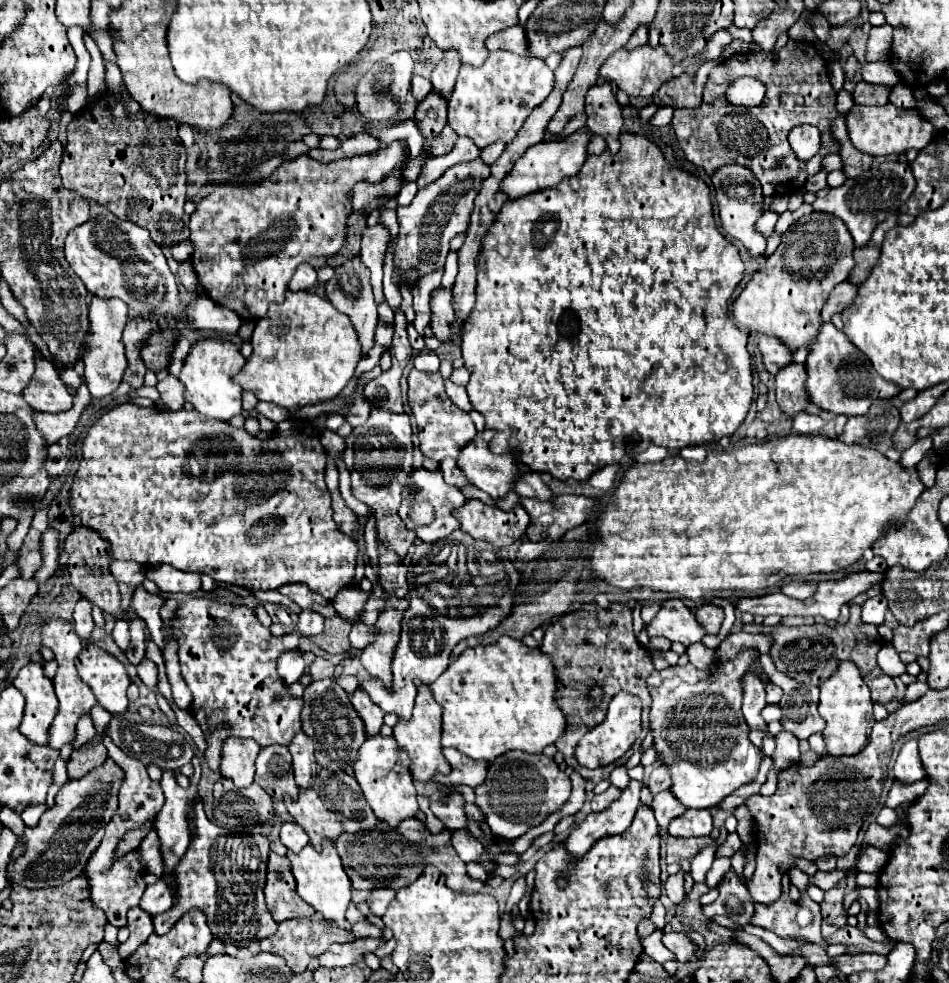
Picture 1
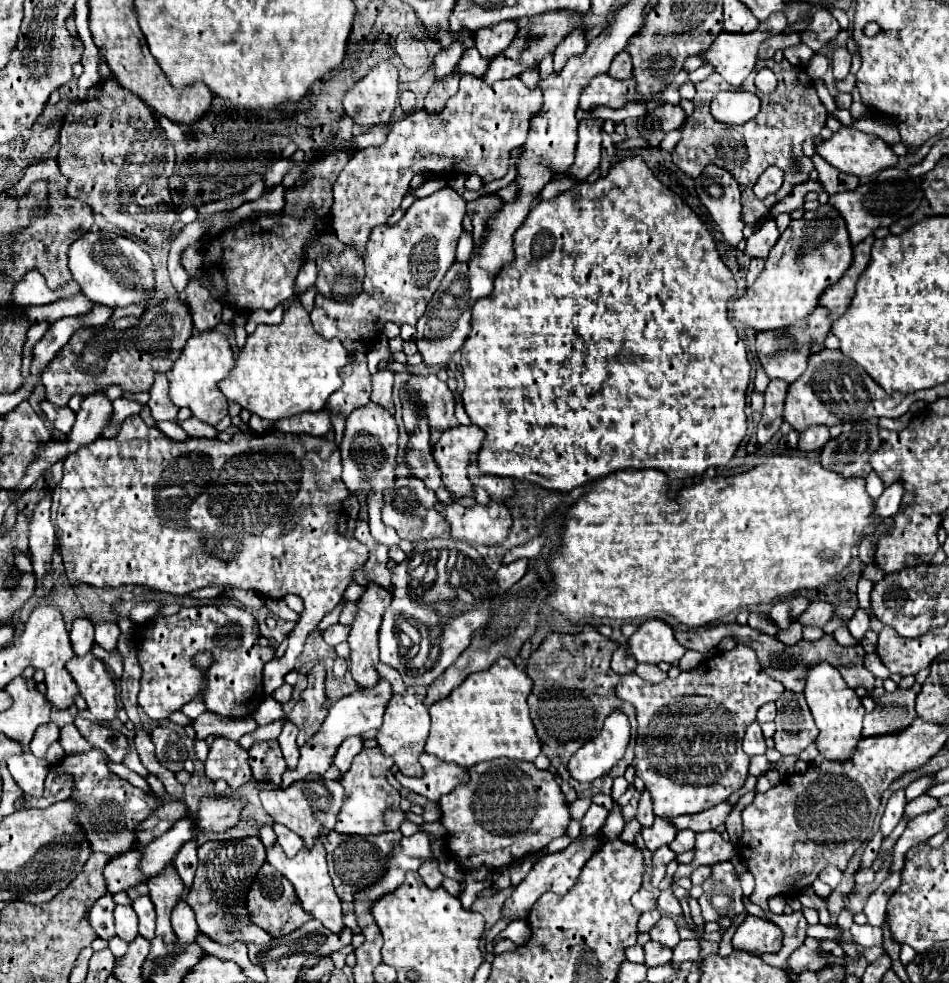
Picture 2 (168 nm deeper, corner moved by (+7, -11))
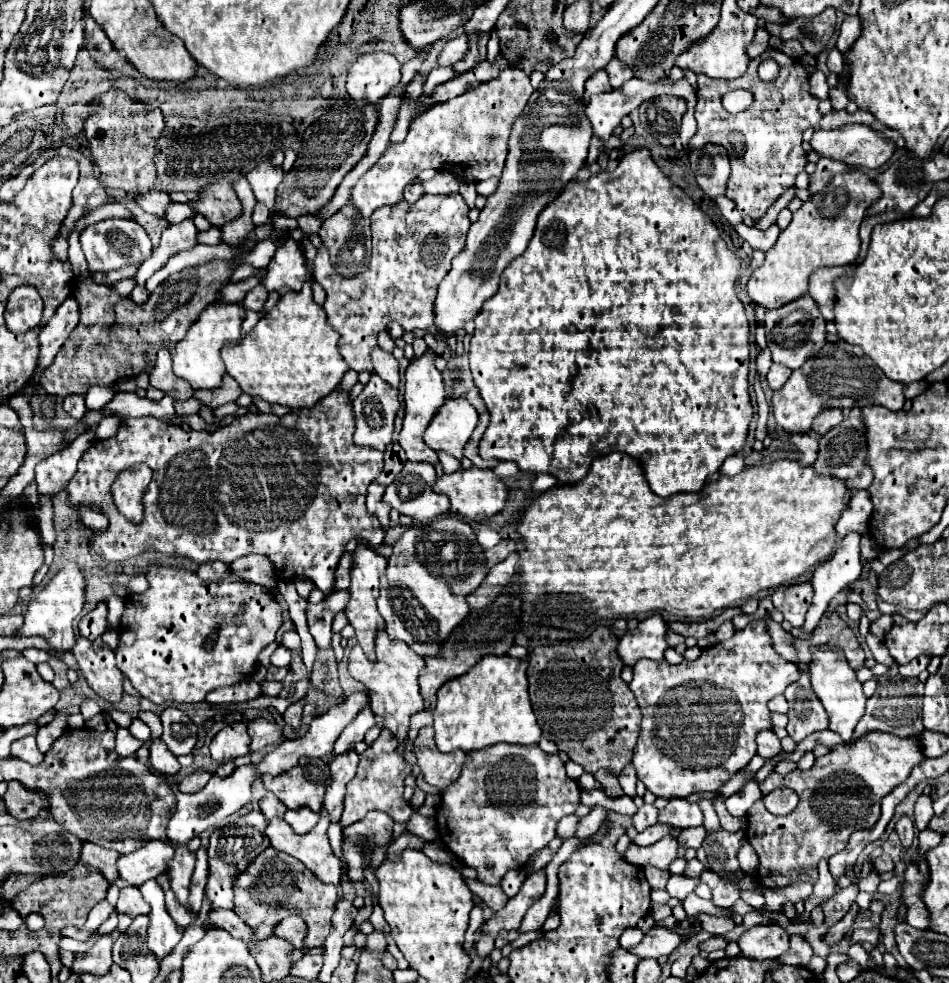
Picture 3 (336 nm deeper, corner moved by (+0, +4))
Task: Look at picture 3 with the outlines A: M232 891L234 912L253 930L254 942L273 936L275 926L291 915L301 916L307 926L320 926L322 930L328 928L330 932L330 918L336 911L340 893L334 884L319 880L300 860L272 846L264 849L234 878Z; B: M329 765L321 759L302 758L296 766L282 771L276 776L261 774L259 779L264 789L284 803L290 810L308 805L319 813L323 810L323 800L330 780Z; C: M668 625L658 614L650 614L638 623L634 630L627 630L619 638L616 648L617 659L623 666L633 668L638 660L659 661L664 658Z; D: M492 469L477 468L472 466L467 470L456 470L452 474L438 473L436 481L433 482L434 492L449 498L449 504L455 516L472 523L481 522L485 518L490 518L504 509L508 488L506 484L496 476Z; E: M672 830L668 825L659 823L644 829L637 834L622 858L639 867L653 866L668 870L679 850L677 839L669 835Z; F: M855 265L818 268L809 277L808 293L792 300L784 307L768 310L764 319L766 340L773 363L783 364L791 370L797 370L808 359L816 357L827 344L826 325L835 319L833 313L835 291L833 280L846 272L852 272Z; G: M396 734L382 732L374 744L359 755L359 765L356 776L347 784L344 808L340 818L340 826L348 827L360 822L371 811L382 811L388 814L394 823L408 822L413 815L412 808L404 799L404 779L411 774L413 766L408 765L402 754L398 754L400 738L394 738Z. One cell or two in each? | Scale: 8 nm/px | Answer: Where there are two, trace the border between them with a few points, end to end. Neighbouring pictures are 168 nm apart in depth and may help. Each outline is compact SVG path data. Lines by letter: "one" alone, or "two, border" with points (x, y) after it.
A: one
B: one
C: one
D: one
E: two, border (669, 835), (647, 846), (638, 845), (633, 842)
F: two, border (808, 293), (817, 308), (826, 322)
G: one

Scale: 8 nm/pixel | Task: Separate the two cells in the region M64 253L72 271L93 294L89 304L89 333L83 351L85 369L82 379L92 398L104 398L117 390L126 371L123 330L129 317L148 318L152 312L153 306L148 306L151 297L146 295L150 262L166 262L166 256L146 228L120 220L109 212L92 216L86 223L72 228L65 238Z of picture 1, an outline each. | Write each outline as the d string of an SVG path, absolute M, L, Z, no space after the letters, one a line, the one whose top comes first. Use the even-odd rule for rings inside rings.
M105 212L68 232L64 253L90 294L122 300L128 306L129 317L150 316L153 306L148 306L151 297L146 295L146 274L150 274L150 262L166 262L166 256L146 228Z
M92 296L89 304L89 333L83 351L85 369L82 377L92 398L99 399L112 395L122 382L127 367L123 330L128 319L129 309L122 300Z

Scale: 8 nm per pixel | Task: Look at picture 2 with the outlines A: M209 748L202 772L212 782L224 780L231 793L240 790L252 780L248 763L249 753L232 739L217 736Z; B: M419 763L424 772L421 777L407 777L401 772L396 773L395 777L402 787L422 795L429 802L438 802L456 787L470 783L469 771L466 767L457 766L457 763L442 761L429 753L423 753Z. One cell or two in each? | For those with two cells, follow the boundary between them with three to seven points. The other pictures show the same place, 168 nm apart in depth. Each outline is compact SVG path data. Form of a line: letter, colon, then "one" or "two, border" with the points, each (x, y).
A: one
B: one

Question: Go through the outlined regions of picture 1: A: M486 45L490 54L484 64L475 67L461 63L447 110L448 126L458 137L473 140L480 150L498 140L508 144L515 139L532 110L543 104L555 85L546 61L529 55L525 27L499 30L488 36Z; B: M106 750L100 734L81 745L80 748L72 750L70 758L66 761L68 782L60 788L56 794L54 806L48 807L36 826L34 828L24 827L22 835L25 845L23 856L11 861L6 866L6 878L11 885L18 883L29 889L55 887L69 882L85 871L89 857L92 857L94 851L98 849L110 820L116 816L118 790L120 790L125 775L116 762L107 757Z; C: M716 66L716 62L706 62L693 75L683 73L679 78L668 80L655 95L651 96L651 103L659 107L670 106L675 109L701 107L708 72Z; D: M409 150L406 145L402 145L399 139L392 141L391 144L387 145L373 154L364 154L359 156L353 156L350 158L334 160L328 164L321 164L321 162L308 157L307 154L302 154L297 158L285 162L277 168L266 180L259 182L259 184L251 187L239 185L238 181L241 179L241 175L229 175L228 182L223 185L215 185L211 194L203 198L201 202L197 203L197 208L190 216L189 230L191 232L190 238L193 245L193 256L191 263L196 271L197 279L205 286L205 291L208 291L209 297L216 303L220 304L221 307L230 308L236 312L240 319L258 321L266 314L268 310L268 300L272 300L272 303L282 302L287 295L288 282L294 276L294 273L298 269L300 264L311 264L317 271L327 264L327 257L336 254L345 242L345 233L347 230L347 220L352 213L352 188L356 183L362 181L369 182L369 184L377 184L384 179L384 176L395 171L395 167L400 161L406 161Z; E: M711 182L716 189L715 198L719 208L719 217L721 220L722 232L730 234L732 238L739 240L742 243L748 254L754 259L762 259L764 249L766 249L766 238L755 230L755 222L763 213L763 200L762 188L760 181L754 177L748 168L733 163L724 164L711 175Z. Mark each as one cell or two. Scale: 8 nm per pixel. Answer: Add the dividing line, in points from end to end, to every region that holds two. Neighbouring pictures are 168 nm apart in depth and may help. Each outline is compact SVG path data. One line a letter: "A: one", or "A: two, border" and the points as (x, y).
A: two, border (490, 52), (504, 49), (520, 55), (529, 55)
B: two, border (107, 757), (101, 764), (91, 769), (79, 779), (68, 781)
C: one
D: one
E: one

